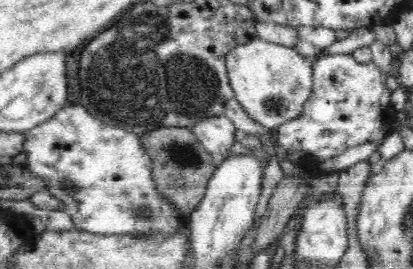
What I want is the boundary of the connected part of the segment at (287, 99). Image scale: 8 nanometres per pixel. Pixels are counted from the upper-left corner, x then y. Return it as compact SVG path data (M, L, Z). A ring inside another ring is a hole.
M371 29L353 30L347 38L337 40L331 43L331 46L319 49L309 56L303 58L295 49L295 47L280 46L265 40L254 38L248 44L235 47L226 57L226 71L228 72L228 79L230 80L230 87L234 90L234 98L239 101L243 110L252 118L257 124L264 126L267 129L273 130L284 122L294 119L303 108L305 101L309 95L313 95L313 71L312 64L317 60L321 53L333 54L352 54L358 48L368 47L372 42L377 41L375 32Z

